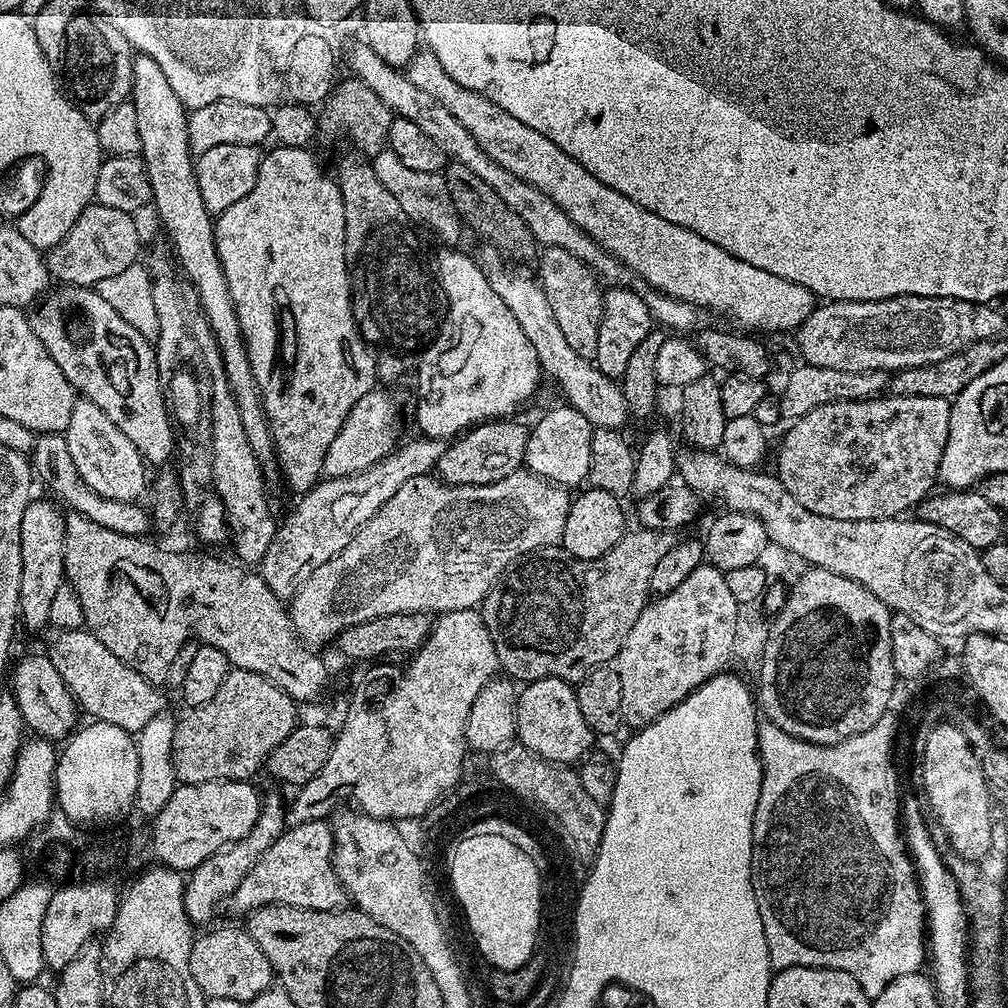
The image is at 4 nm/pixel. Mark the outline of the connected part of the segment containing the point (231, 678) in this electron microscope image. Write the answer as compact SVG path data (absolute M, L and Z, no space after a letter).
M232 668L226 674L226 682L214 693L210 702L194 706L185 711L185 716L176 720L173 738L173 770L180 784L201 784L211 780L246 780L251 781L256 771L265 767L267 758L298 726L296 720L297 701L289 698L282 689L274 686L262 674L250 670Z

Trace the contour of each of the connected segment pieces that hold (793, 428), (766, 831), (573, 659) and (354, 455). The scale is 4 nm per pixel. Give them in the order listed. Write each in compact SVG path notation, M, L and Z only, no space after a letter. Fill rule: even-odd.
M881 394L870 396L867 400L831 400L824 406L814 406L814 410L810 410L808 414L802 414L787 425L788 433L781 438L780 449L776 452L775 475L779 476L782 486L786 486L786 490L790 490L790 494L794 494L794 498L798 498L798 502L802 502L802 506L806 506L806 510L810 510L814 514L822 514L826 518L890 520L903 517L937 487L942 454L946 450L946 438L950 434L951 413L952 405L946 398Z
M767 722L759 725L758 748L764 777L752 823L752 885L758 910L762 914L762 930L766 930L766 946L773 969L814 966L846 970L846 974L858 981L858 986L862 986L870 998L882 994L882 990L886 990L894 978L921 971L926 964L926 909L897 815L898 788L884 788L884 784L880 784L880 788L872 788L872 784L864 788L864 768L872 768L872 760L880 760L880 752L886 752L886 748L880 748L880 740L876 740L872 732L868 732L867 738L852 741L846 738L837 744L811 744L809 740L799 740L797 736L786 734L786 730Z
M642 527L635 531L625 531L624 537L597 560L579 560L562 546L541 548L523 557L519 566L509 567L484 595L480 617L486 622L486 630L490 630L501 669L513 681L558 678L576 686L596 667L615 661L622 642L626 642L626 634L630 634L630 626L638 622L638 614L642 614L650 599L648 587L654 566L658 566L662 554L674 543L672 532Z
M377 386L370 394L364 395L359 402L354 402L354 410L346 414L346 422L342 422L342 430L338 430L334 442L330 442L330 450L326 450L323 470L325 477L358 474L377 464L380 459L397 447L401 439L400 404L388 392L391 391Z

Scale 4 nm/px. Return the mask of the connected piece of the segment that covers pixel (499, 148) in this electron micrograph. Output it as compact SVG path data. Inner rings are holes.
M417 51L415 58L406 65L406 75L410 82L414 82L414 86L432 95L437 102L442 102L442 106L446 106L446 110L450 110L450 114L454 114L454 118L458 118L458 122L462 122L462 126L466 126L466 130L474 134L474 142L478 142L478 146L482 146L484 153L494 162L498 162L502 170L510 170L510 174L522 178L522 182L530 182L530 186L542 190L546 198L550 198L568 215L570 222L574 222L589 238L598 242L598 246L602 246L613 258L626 265L633 277L640 279L641 276L647 287L692 304L695 308L721 312L722 315L737 320L741 329L755 330L757 333L772 330L791 333L802 322L806 322L806 318L810 318L812 311L818 307L817 297L806 290L806 286L798 286L798 282L789 282L787 278L778 278L778 274L770 274L767 270L758 270L758 266L750 266L750 262L734 258L734 254L722 250L722 246L706 242L706 238L694 234L694 230L674 226L674 222L666 222L666 218L658 218L658 214L650 214L650 210L630 202L626 194L610 190L610 186L598 182L598 178L594 178L590 170L574 162L570 154L558 150L558 146L554 146L554 142L550 142L546 134L538 134L538 130L526 126L526 122L518 122L518 118L506 114L502 106L494 106L490 98L474 90L466 90L466 86L458 86L458 82L454 82L454 78L450 78L450 74L442 70L442 62L438 62L432 52Z

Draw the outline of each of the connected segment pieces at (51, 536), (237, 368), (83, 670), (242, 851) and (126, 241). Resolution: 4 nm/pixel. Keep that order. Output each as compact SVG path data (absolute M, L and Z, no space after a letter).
M33 498L22 514L22 582L18 582L19 619L36 632L49 627L50 605L58 595L58 586L66 582L64 574L64 517L61 505L51 499Z
M139 54L132 57L130 103L138 117L139 155L144 161L144 175L152 187L151 203L156 206L156 212L168 231L168 240L176 251L176 260L180 263L181 270L188 275L188 280L200 299L199 311L208 320L218 350L222 354L226 382L230 386L234 402L238 402L238 414L242 417L242 430L246 430L246 439L250 441L250 447L260 465L271 465L274 460L272 431L268 429L258 382L254 382L254 370L250 370L248 343L240 333L238 314L230 298L230 286L218 258L214 217L206 210L206 202L202 202L202 190L198 190L194 153L187 136L189 113L184 104L178 102L178 94L174 94L170 81L166 74L162 74L158 62Z
M51 627L45 635L45 653L71 690L77 705L83 711L85 709L95 721L115 724L131 734L138 734L152 718L167 709L159 687L122 662L86 628Z
M265 795L260 805L258 822L254 822L254 828L250 830L250 834L246 834L246 838L238 842L229 844L221 852L216 852L210 858L206 858L206 862L192 869L184 885L184 901L186 902L186 914L193 925L213 923L211 920L216 916L216 907L223 900L225 903L231 898L234 890L238 890L242 878L246 878L254 862L258 862L258 858L262 858L262 854L266 854L266 850L274 846L274 842L283 834L285 827L286 804L283 804L276 796Z
M93 202L78 214L78 222L70 226L70 234L62 238L58 246L47 249L46 259L48 261L48 270L53 281L59 282L64 286L74 288L90 288L102 278L110 278L113 274L119 274L121 270L126 270L126 266L137 263L140 257L140 228L136 225L137 217L131 212L123 212L113 207L104 206Z

